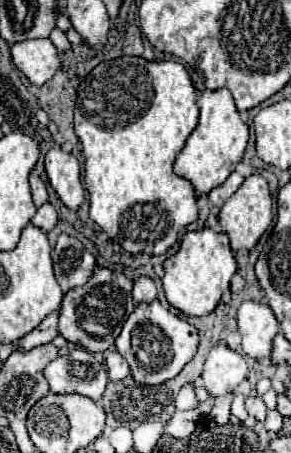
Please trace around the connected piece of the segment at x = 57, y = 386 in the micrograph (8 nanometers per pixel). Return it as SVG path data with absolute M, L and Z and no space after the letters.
M74 348L66 356L52 360L44 368L44 378L54 394L76 392L92 400L100 400L108 384L106 368L102 368L98 358L84 348Z

